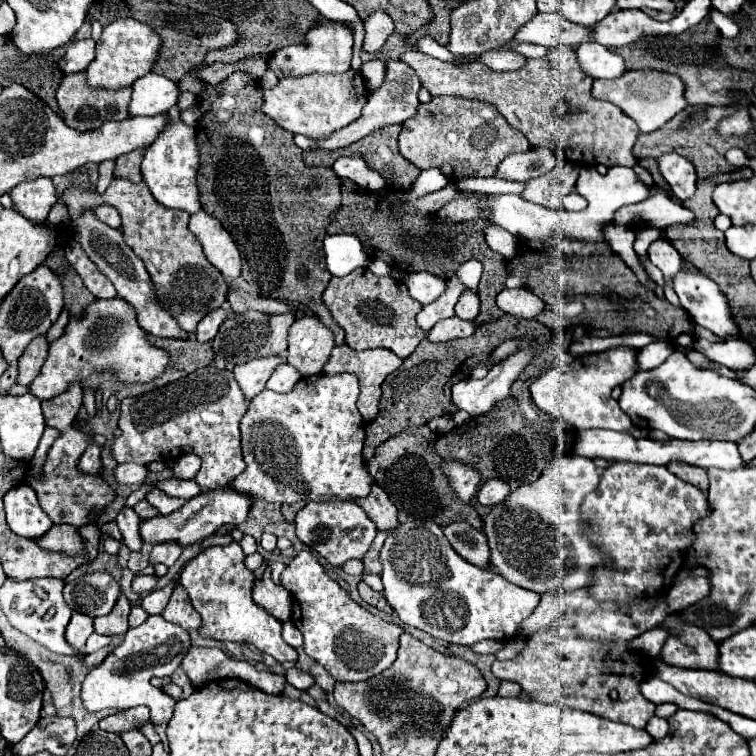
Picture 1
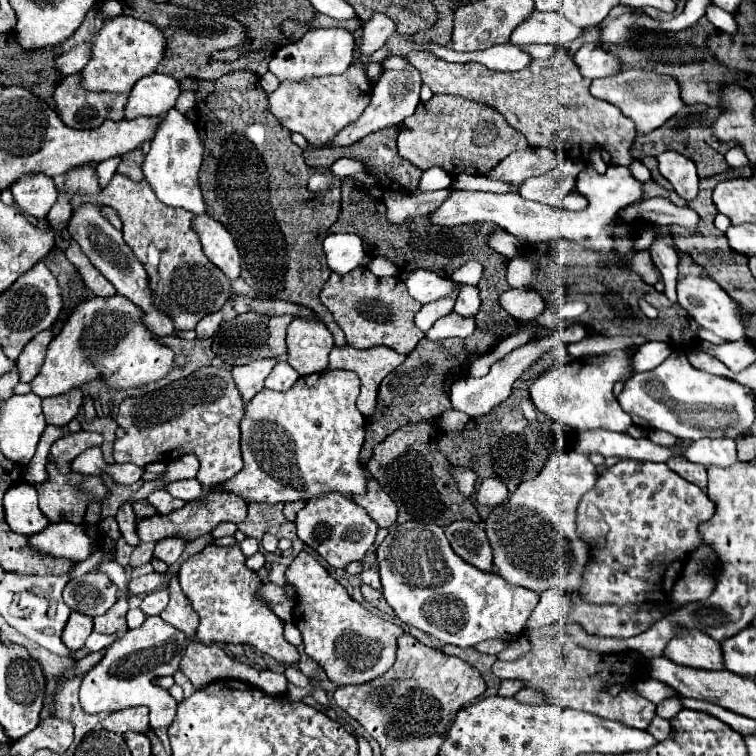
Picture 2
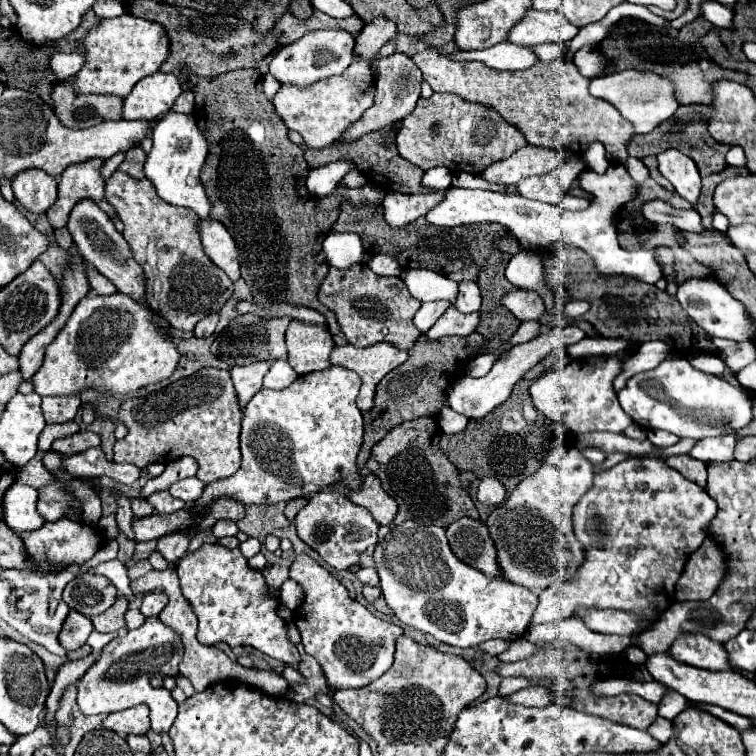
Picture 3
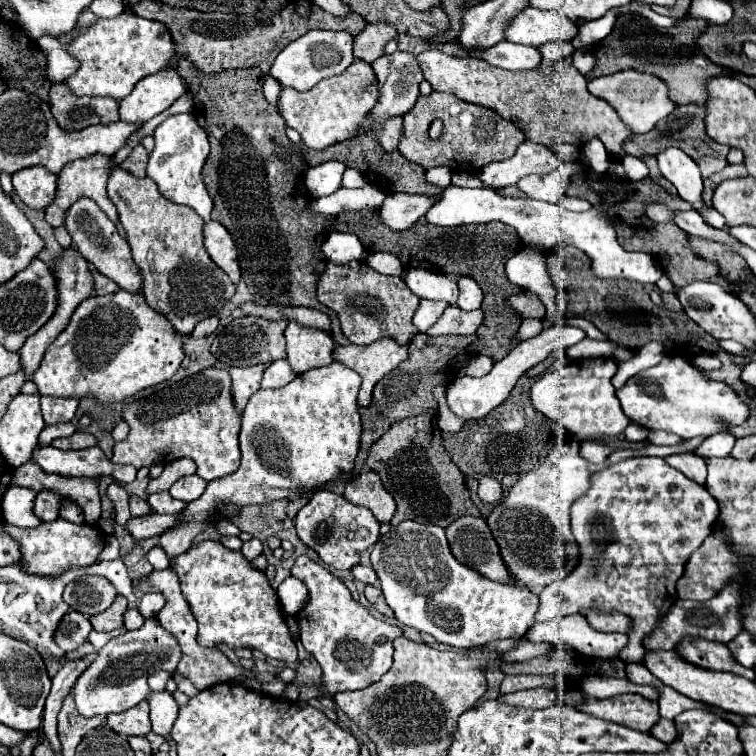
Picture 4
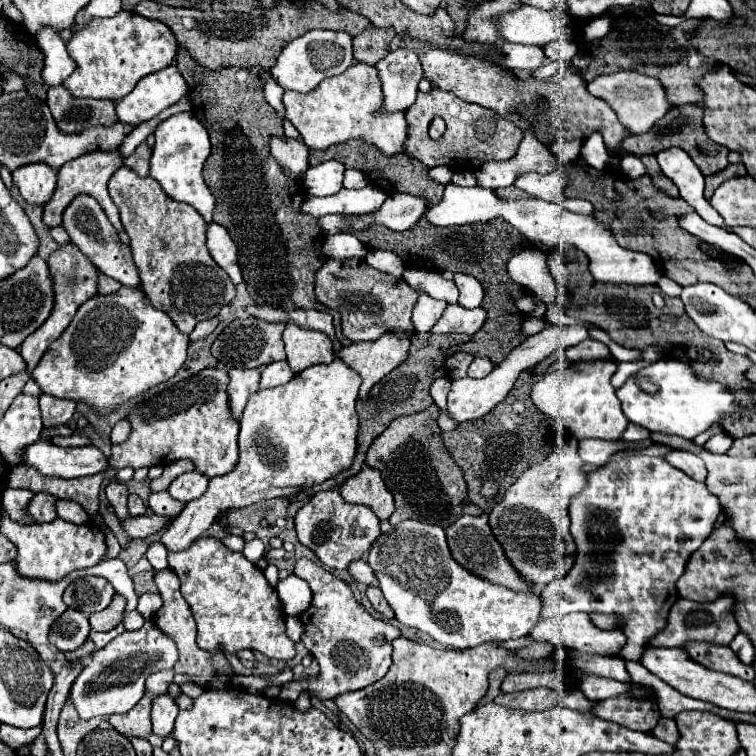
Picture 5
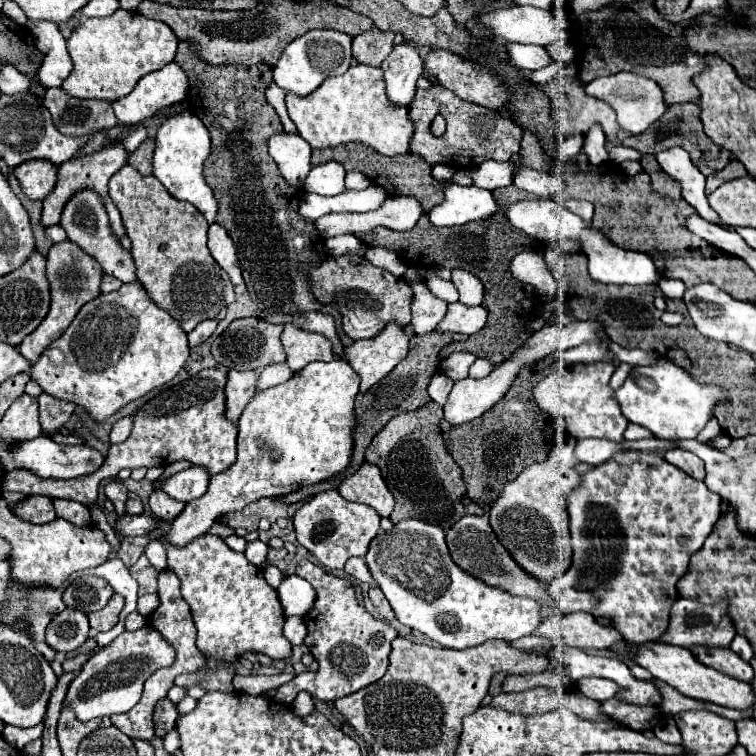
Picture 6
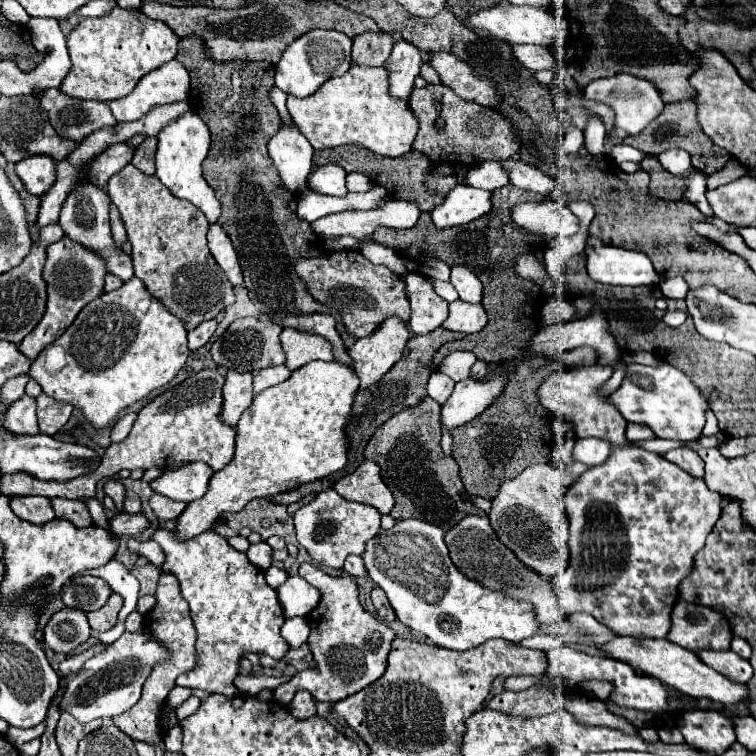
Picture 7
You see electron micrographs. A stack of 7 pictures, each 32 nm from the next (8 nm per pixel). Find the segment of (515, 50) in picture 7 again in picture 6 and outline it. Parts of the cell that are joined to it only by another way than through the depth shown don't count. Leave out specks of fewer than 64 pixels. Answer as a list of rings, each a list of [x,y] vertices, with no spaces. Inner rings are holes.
[[[506,42],[506,52],[510,58],[510,64],[516,66],[518,70],[538,70],[552,62],[546,48],[540,48],[540,46],[520,46],[520,44]]]

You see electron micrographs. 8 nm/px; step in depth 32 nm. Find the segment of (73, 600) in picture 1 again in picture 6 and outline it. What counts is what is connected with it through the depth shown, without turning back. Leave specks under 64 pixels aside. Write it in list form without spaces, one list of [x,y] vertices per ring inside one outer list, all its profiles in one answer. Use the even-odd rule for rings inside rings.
[[[84,576],[70,582],[70,586],[64,590],[64,604],[84,614],[90,614],[102,610],[112,594],[114,590],[106,580],[96,576]]]

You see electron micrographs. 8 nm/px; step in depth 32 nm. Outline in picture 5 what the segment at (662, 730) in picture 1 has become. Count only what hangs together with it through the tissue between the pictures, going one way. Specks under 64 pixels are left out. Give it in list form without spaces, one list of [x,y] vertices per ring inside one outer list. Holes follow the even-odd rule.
[[[662,718],[660,724],[656,724],[656,728],[652,728],[652,734],[656,738],[668,742],[668,744],[676,744],[678,738],[680,738],[680,734],[676,730],[676,722],[670,720],[670,718]]]

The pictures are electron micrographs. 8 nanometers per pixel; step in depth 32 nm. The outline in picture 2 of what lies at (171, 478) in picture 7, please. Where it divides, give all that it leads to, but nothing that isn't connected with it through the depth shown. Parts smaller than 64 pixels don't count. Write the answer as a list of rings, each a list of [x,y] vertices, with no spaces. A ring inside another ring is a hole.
[[[190,478],[190,480],[174,480],[174,482],[166,484],[164,490],[170,492],[174,498],[180,498],[180,500],[186,500],[186,502],[196,500],[202,494],[202,486],[200,486],[200,482],[196,478]]]

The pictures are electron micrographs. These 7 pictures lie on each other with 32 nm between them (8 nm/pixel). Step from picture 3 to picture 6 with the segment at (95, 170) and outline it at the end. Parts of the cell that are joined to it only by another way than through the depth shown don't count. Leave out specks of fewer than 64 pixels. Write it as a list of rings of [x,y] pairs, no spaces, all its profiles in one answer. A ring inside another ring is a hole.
[[[114,144],[114,146],[106,146],[102,148],[100,152],[94,152],[94,154],[88,154],[88,156],[82,156],[82,158],[76,158],[76,160],[68,160],[64,164],[58,166],[58,182],[56,182],[56,188],[52,190],[52,194],[44,200],[44,208],[42,208],[42,226],[52,226],[52,224],[60,224],[60,214],[66,206],[66,202],[72,198],[72,194],[80,192],[80,190],[92,190],[96,192],[104,206],[106,206],[106,212],[110,216],[110,224],[112,224],[112,230],[116,232],[118,238],[122,238],[126,232],[124,232],[124,226],[122,226],[122,220],[120,220],[120,212],[118,208],[114,206],[114,202],[110,200],[108,196],[108,180],[114,172],[118,172],[128,160],[128,154],[124,152],[122,144]]]

